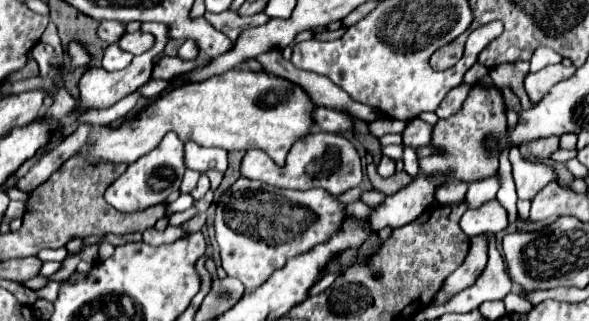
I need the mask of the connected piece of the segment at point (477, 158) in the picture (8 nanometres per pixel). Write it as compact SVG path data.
M472 85L460 113L440 119L432 129L430 145L436 145L438 153L430 157L418 159L420 173L434 173L446 171L456 181L474 181L476 177L488 177L488 173L498 171L498 159L488 161L484 153L480 153L480 137L484 133L504 133L506 129L506 103L502 91L494 85Z

